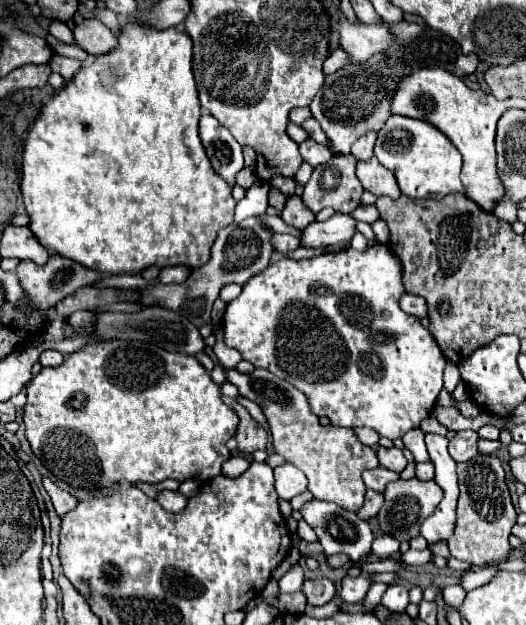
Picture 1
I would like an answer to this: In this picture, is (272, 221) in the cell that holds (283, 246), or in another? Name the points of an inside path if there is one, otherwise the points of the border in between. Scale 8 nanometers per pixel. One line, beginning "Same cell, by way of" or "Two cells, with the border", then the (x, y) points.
Two cells, with the border (275, 233), (289, 234), (300, 239)

